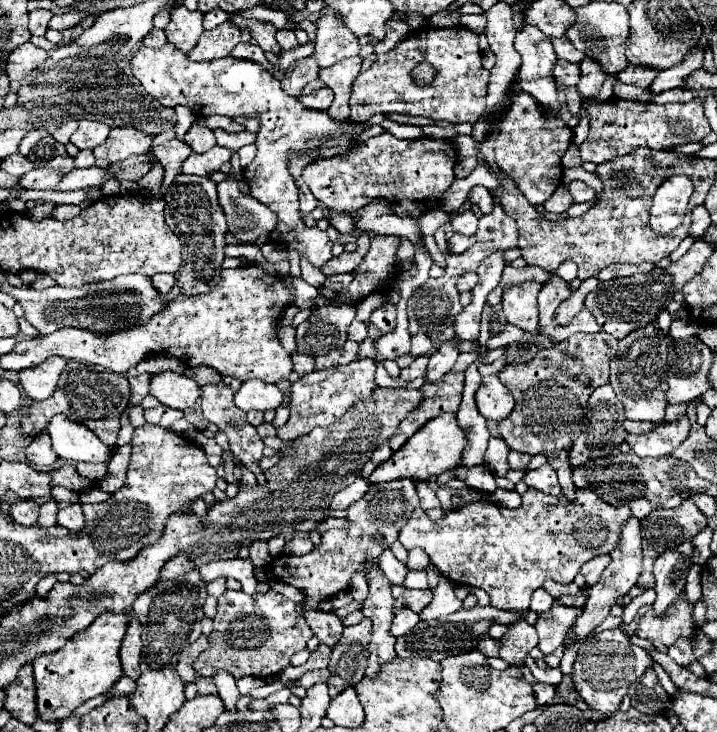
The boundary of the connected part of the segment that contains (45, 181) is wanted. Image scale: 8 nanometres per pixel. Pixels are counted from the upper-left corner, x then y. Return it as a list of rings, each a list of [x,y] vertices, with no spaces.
[[[36,168],[28,172],[24,178],[20,178],[20,184],[28,190],[52,190],[66,172],[54,170],[54,168]]]

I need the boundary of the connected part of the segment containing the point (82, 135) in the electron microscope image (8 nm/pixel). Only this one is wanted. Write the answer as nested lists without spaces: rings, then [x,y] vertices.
[[[80,120],[78,122],[78,130],[72,134],[70,142],[80,148],[80,150],[94,150],[96,146],[100,146],[106,138],[108,138],[110,126],[102,124],[102,122],[90,122],[90,120]]]

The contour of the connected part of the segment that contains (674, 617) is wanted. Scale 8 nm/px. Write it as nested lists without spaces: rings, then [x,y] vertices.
[[[682,596],[676,606],[670,608],[668,618],[656,618],[652,612],[646,612],[638,624],[636,634],[646,640],[658,640],[664,646],[674,644],[678,638],[692,638],[696,632],[692,622],[692,604]]]

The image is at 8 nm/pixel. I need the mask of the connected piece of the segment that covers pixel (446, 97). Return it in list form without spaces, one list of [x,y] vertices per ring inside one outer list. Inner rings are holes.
[[[422,28],[416,34],[400,40],[392,50],[380,54],[374,64],[362,72],[350,94],[352,122],[366,122],[374,114],[398,112],[408,116],[428,116],[438,122],[470,122],[474,124],[484,112],[490,72],[482,68],[478,48],[478,34],[464,28]],[[428,62],[434,66],[434,80],[430,84],[416,84],[412,70],[416,64]]]

